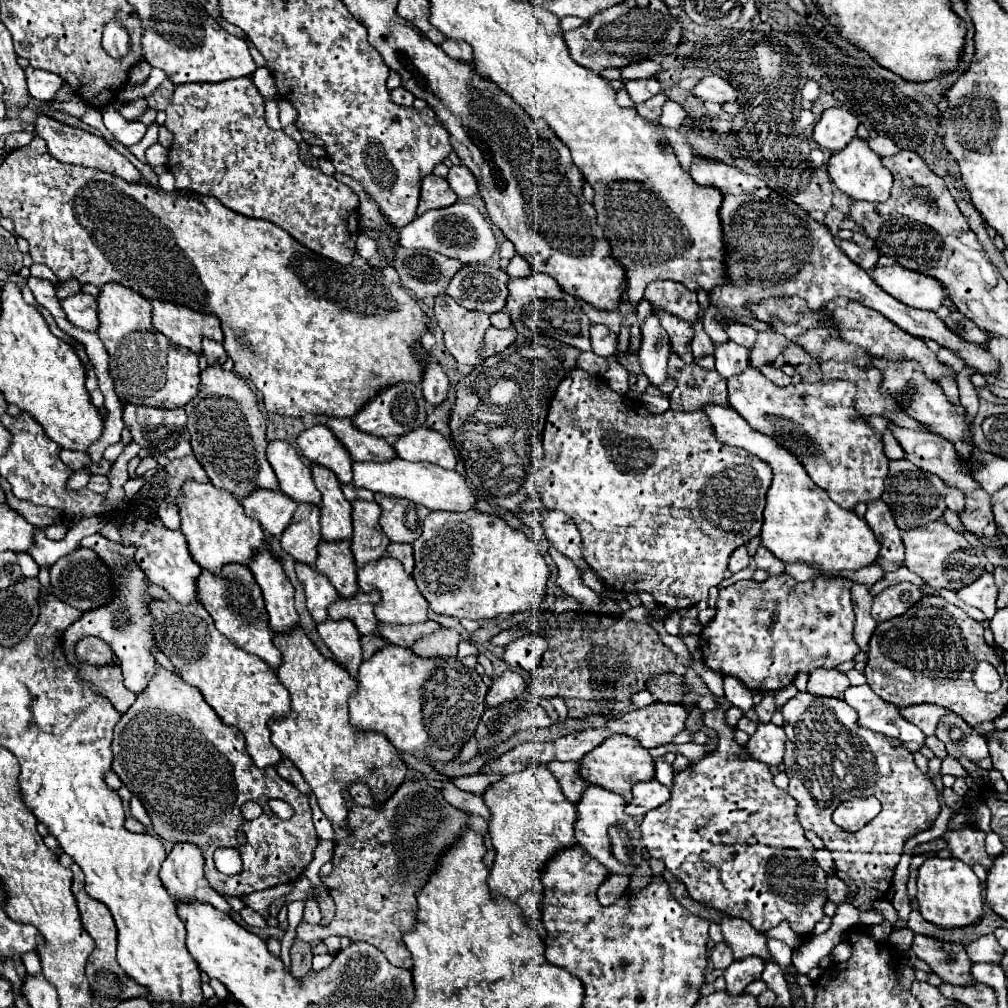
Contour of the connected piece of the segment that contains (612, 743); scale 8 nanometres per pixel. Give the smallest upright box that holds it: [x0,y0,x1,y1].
[580,736,654,802]

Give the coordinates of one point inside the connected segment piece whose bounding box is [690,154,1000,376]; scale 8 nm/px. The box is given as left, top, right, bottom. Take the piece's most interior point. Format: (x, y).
(774, 248)

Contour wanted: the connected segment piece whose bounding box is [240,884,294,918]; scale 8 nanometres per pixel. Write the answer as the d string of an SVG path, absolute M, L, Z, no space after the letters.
M280 884L276 888L268 888L264 892L252 892L252 894L246 894L246 896L240 896L240 898L242 898L242 902L246 906L250 906L252 910L256 910L264 918L268 918L268 906L270 906L270 902L276 900L276 898L282 898L282 896L290 894L292 888L294 888L294 884Z

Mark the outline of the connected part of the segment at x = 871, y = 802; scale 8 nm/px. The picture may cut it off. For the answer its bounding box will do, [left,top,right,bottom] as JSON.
[834,798,880,832]

